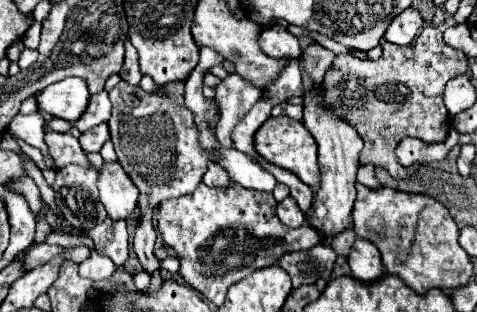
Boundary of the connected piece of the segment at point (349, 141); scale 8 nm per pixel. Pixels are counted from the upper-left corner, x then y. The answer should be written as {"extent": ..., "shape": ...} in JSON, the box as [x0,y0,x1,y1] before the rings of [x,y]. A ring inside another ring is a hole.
{"extent":[302,89,362,239],"shape":[[[314,89],[312,93],[304,95],[304,119],[302,121],[318,143],[318,165],[322,171],[322,183],[312,203],[314,213],[310,209],[306,219],[312,227],[322,231],[330,239],[334,233],[340,233],[350,225],[350,215],[352,215],[352,207],[356,201],[356,173],[360,167],[358,155],[362,151],[362,139],[356,133],[356,129],[336,119],[332,111],[324,109],[320,101],[320,89]]]}

